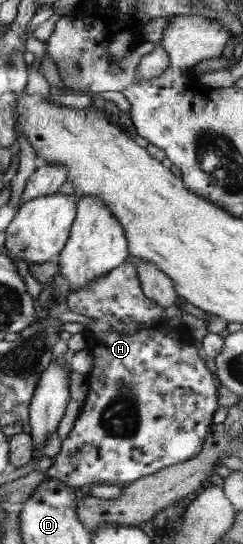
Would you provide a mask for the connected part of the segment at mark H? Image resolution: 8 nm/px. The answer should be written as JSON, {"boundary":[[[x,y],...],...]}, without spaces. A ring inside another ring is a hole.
{"boundary":[[[128,262],[122,263],[109,274],[97,277],[94,281],[86,284],[86,287],[70,292],[67,297],[67,304],[70,311],[86,317],[86,329],[84,329],[84,334],[88,339],[86,348],[92,354],[94,364],[88,373],[88,393],[74,421],[74,427],[68,433],[68,437],[62,440],[60,452],[53,457],[52,464],[46,469],[47,477],[57,479],[68,487],[81,492],[96,484],[114,484],[122,487],[123,483],[132,483],[165,467],[188,461],[198,455],[198,452],[202,451],[206,435],[208,435],[213,424],[212,415],[219,406],[217,389],[218,386],[222,386],[222,383],[216,378],[216,373],[212,374],[206,367],[205,360],[198,354],[198,348],[196,349],[194,346],[194,340],[189,333],[181,325],[171,326],[169,319],[164,317],[165,307],[154,303],[144,295],[136,266]]]}

